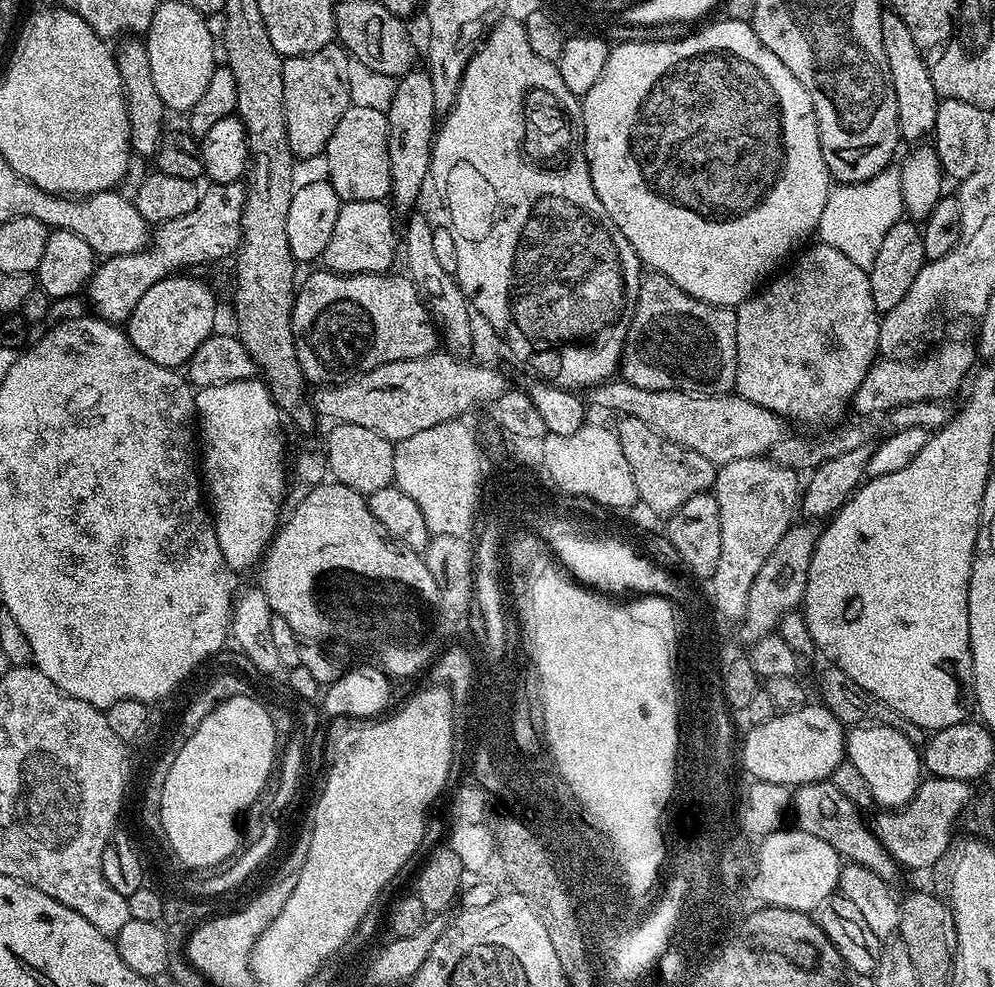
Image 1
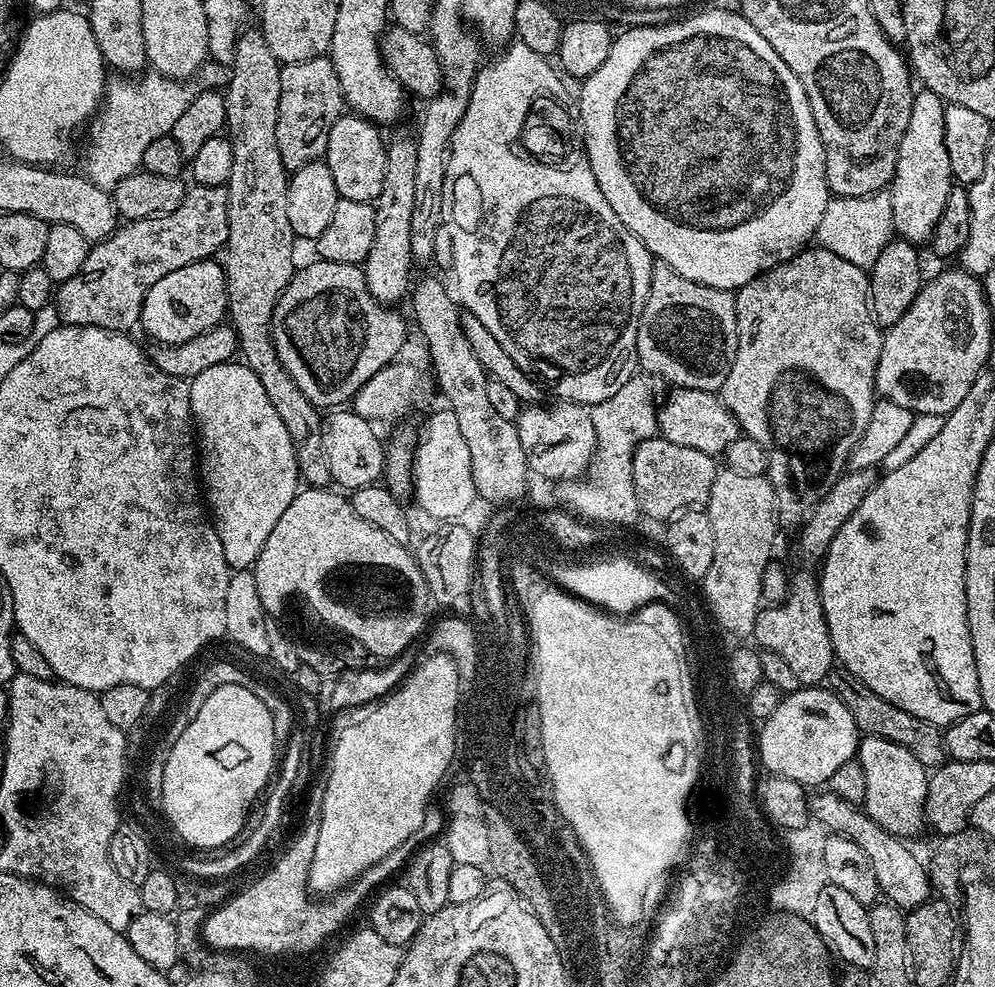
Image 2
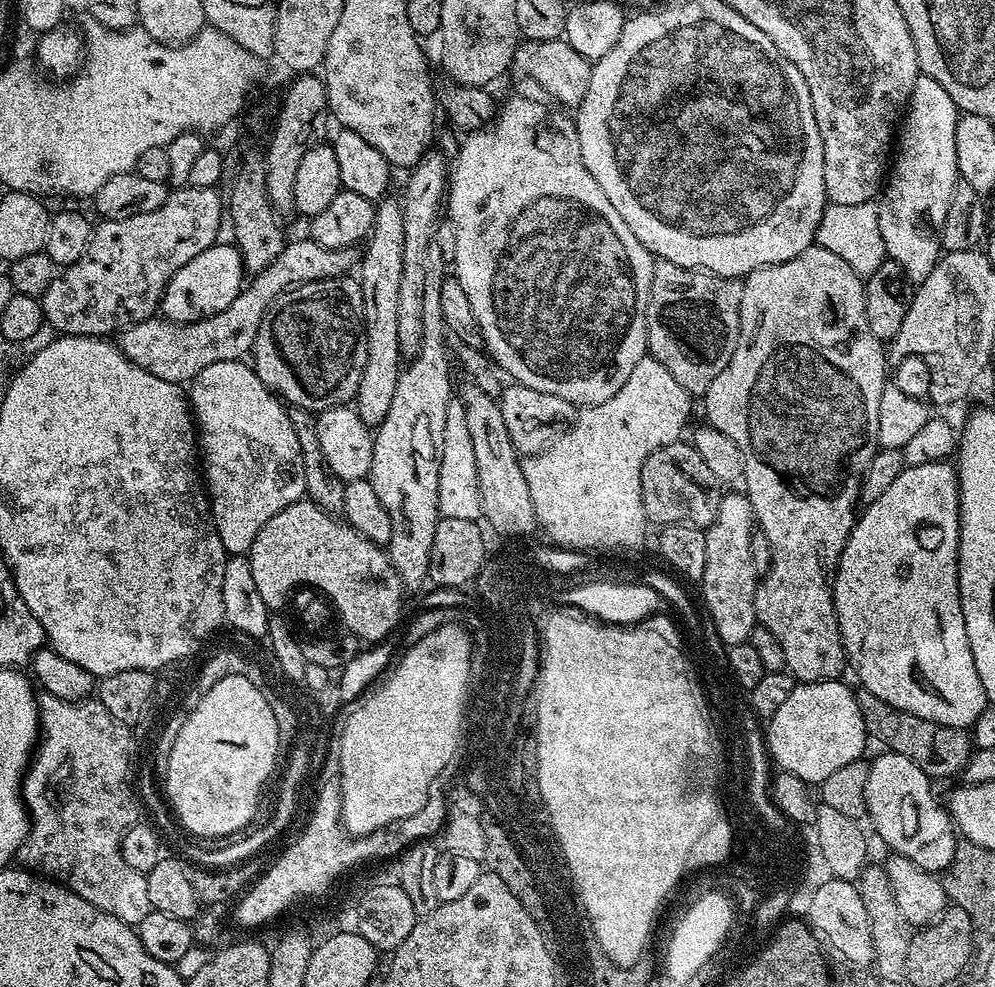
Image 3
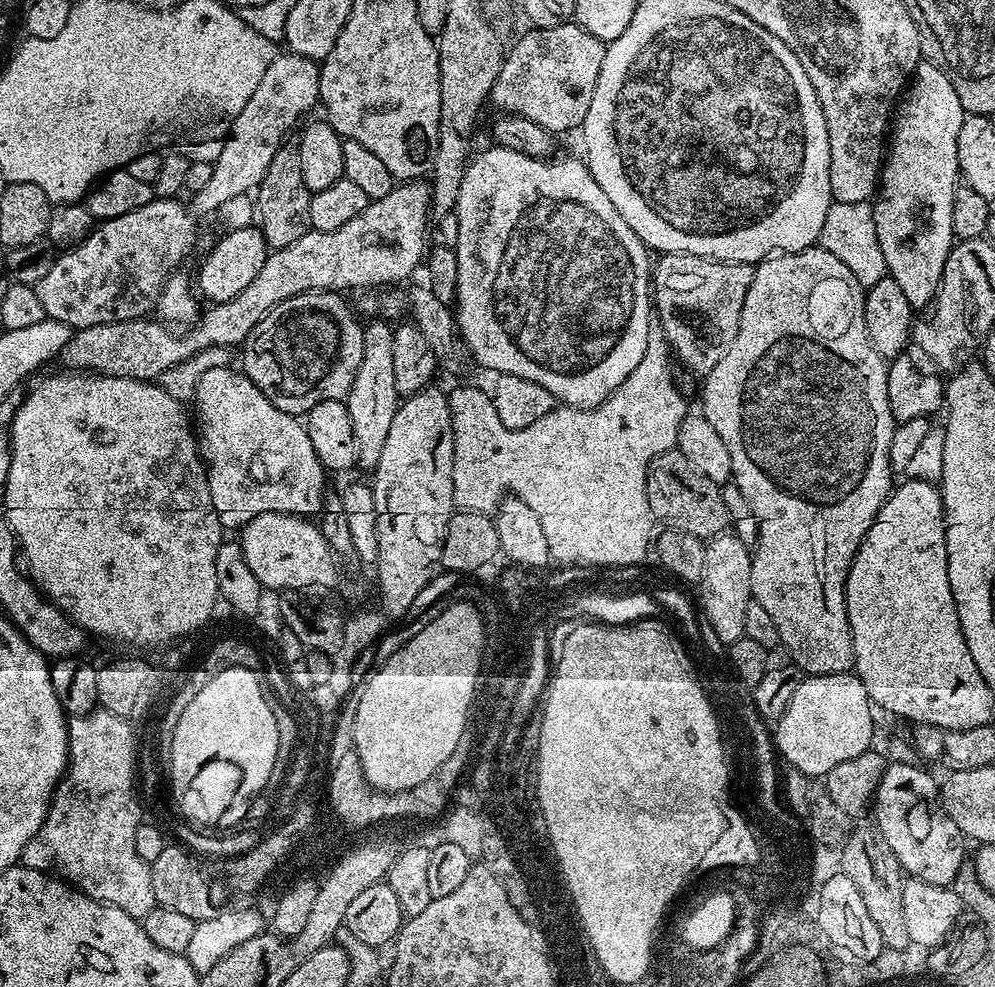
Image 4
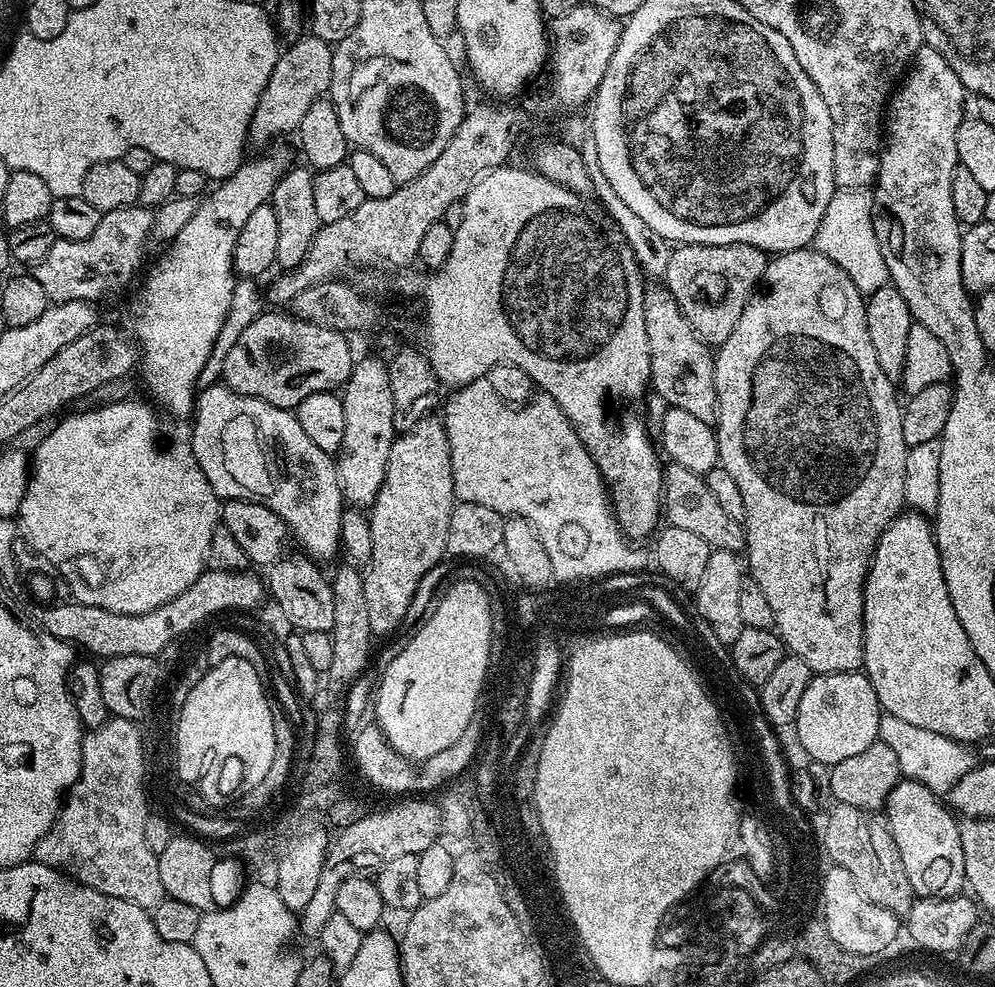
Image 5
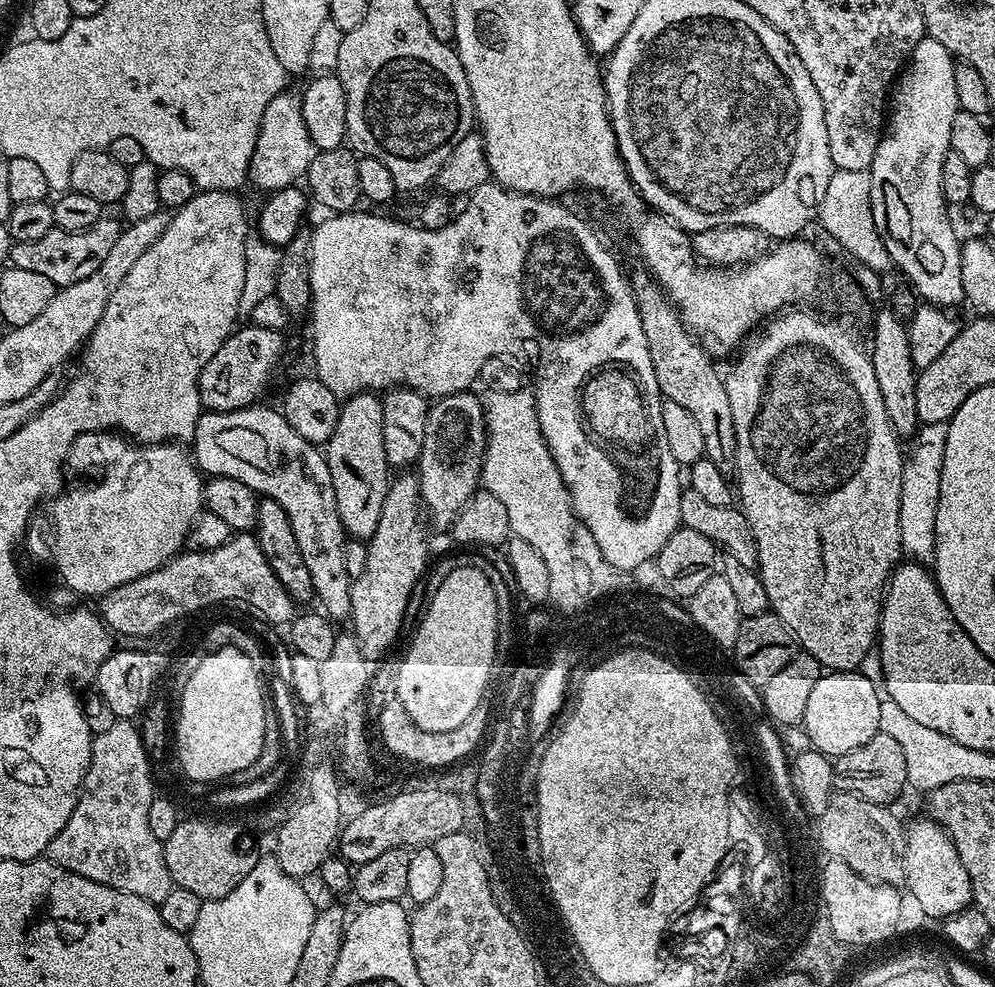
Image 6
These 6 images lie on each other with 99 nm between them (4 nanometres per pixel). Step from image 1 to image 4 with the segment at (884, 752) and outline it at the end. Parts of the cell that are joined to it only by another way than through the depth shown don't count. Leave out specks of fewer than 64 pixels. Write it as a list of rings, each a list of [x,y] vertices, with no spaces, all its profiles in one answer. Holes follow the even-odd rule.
[[[892,762],[885,767],[874,801],[874,824],[911,879],[946,888],[954,884],[959,868],[966,863],[966,837],[937,803],[937,781],[932,781],[930,773],[915,766],[912,762]]]

